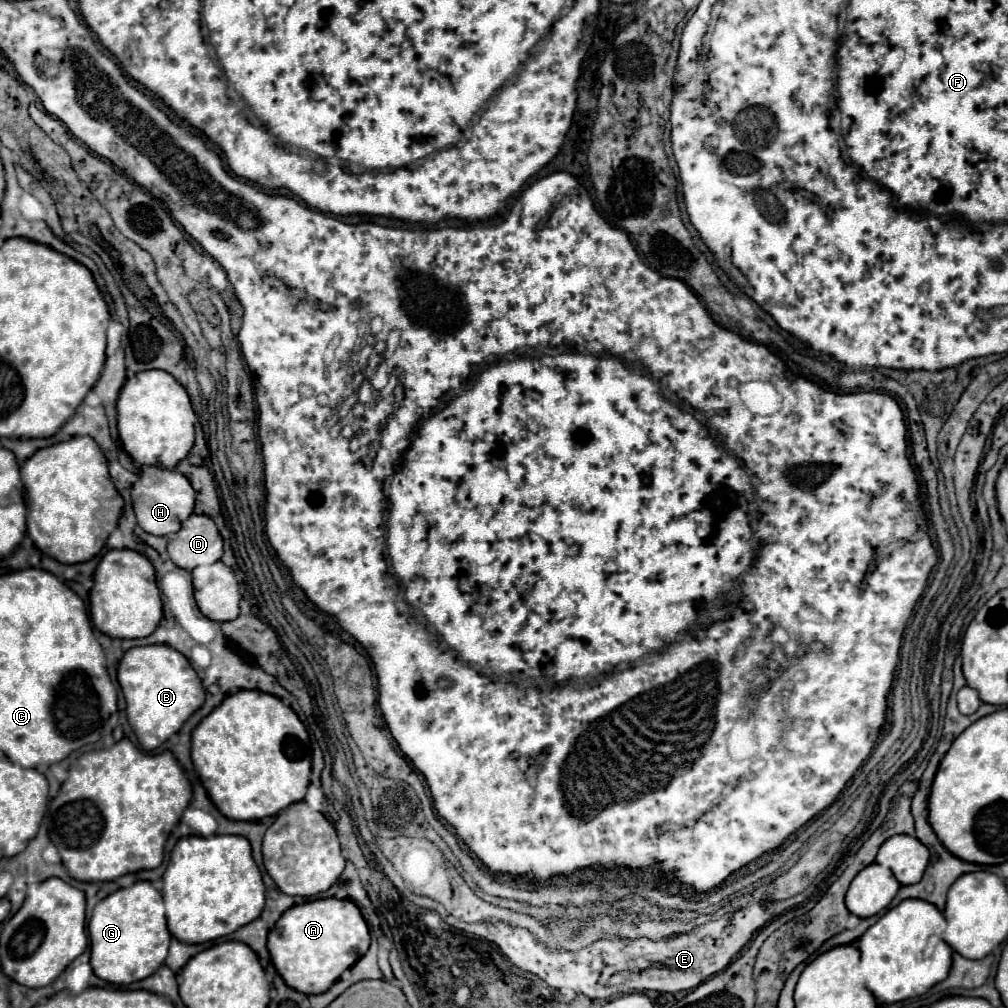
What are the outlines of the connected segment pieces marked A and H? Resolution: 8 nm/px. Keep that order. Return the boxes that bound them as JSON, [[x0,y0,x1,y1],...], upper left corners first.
[[267,899,369,995],[131,465,195,537]]

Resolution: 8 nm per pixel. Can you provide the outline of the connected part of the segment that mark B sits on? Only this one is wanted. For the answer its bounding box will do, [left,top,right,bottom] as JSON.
[117,645,205,751]

